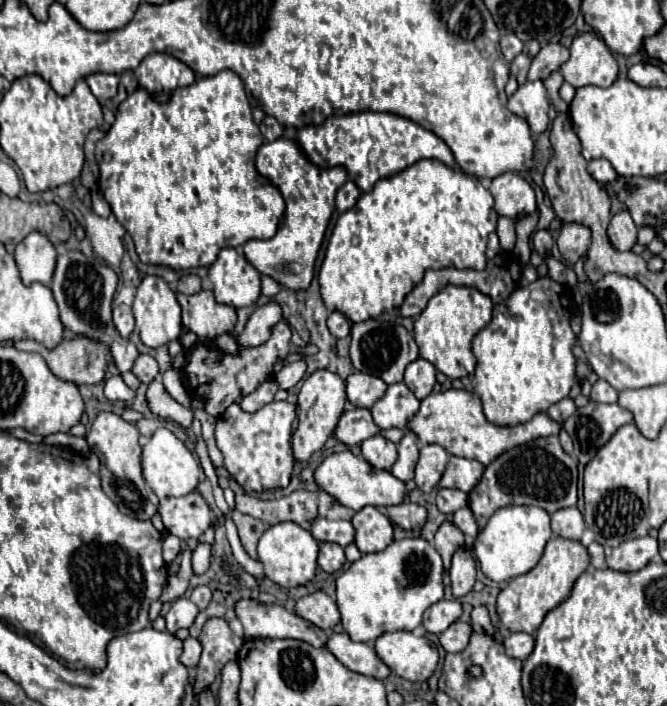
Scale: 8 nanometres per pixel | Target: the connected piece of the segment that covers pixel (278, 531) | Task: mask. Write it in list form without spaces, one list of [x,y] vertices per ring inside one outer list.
[[[280,522],[270,526],[258,542],[258,558],[264,566],[264,574],[282,588],[296,588],[310,582],[316,576],[318,568],[316,556],[318,556],[318,542],[312,538],[308,530],[304,530],[296,522]]]

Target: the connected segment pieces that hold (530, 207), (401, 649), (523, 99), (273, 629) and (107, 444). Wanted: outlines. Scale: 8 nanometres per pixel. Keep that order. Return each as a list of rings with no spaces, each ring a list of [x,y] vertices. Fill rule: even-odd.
[[[504,172],[492,178],[490,194],[494,196],[494,210],[500,216],[518,220],[536,210],[534,190],[520,174]]]
[[[386,632],[376,640],[376,654],[380,660],[410,682],[428,680],[440,660],[438,648],[428,638],[418,638],[412,632]]]
[[[542,80],[536,82],[526,82],[524,86],[520,86],[516,90],[514,96],[508,98],[508,108],[524,118],[530,126],[530,132],[534,136],[542,134],[548,130],[548,110],[550,110],[550,102],[546,96],[546,88],[542,84]]]
[[[252,598],[234,604],[236,616],[244,626],[244,640],[252,638],[296,638],[312,646],[326,646],[326,634],[312,622],[278,604],[262,604]]]
[[[100,412],[86,434],[86,442],[90,444],[90,450],[100,458],[100,480],[102,480],[102,490],[106,492],[106,496],[126,516],[146,520],[156,514],[156,506],[150,504],[148,500],[148,490],[146,490],[146,482],[140,468],[142,448],[138,444],[138,436],[140,434],[134,424],[126,422],[114,412]]]

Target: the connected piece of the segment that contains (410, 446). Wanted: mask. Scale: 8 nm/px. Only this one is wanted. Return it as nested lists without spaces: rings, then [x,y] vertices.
[[[404,430],[404,438],[398,444],[398,460],[390,472],[402,482],[408,482],[414,478],[416,462],[418,462],[418,438],[412,430]]]

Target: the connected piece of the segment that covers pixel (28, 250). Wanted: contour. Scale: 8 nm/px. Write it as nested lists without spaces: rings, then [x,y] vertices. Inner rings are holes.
[[[40,232],[28,234],[16,246],[16,252],[14,252],[22,282],[26,282],[26,286],[34,282],[48,286],[52,282],[52,274],[56,268],[56,256],[58,252],[54,244],[44,234]]]

